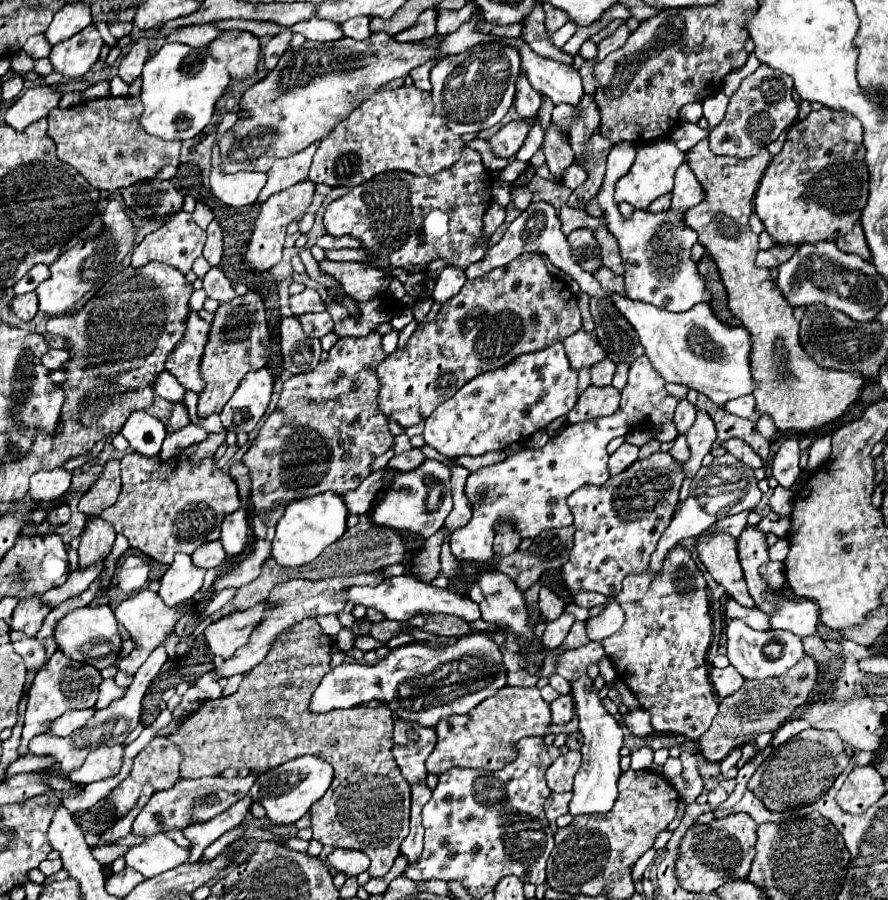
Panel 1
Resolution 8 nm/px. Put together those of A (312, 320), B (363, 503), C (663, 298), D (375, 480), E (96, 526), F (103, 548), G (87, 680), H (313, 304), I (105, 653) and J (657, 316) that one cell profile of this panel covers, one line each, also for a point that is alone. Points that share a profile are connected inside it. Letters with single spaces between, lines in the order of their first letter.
A
B D
C
E F
G
H
I
J

